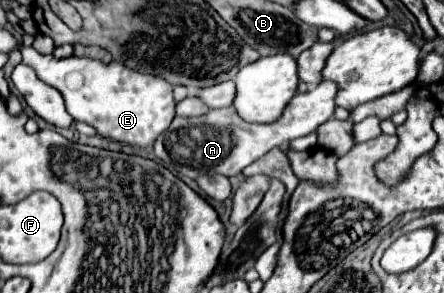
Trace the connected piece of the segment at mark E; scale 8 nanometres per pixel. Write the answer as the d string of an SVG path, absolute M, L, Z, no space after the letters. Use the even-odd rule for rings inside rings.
M20 48L22 62L32 66L46 84L54 86L66 102L68 114L76 122L86 122L98 130L100 136L132 146L152 146L152 142L167 130L174 116L172 84L158 76L146 76L126 68L124 64L102 64L92 58L54 58L36 52L34 48Z

